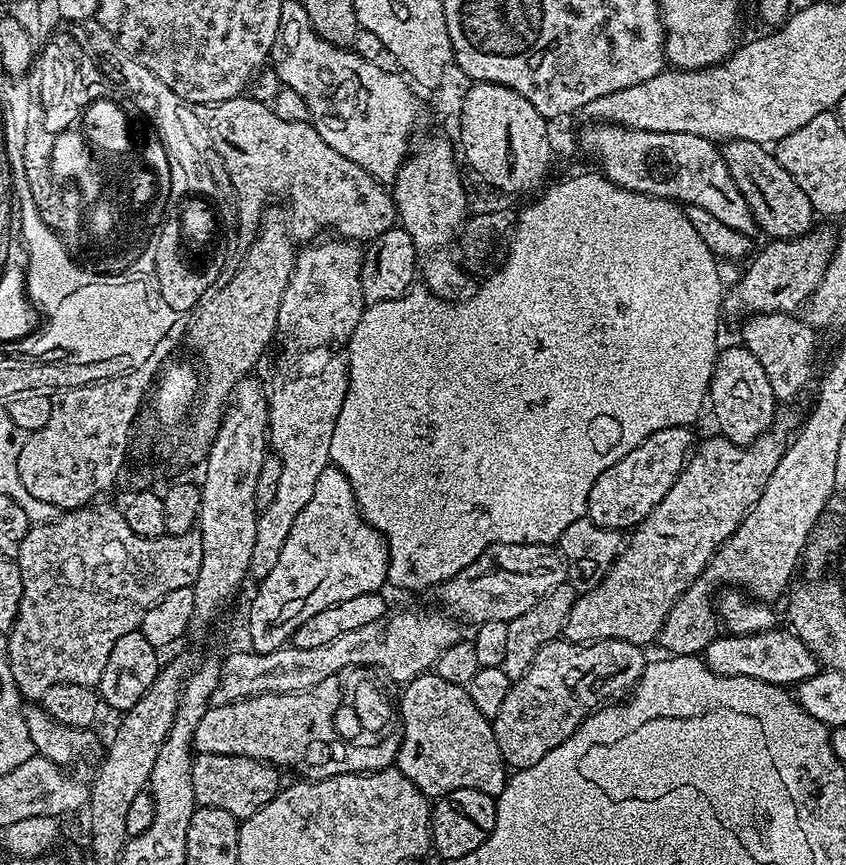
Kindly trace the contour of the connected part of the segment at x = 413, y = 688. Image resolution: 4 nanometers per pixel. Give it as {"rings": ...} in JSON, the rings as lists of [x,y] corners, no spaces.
{"rings":[[[425,674],[415,676],[413,680],[407,681],[403,685],[403,688],[404,693],[401,694],[400,700],[398,696],[398,719],[402,735],[400,737],[400,749],[396,751],[395,767],[399,768],[402,774],[406,774],[406,778],[410,778],[410,782],[414,782],[414,786],[418,786],[418,790],[422,790],[425,796],[429,798],[439,798],[445,796],[447,792],[453,792],[454,790],[482,790],[482,794],[490,794],[494,797],[499,796],[500,791],[504,788],[506,765],[502,754],[498,750],[498,742],[494,738],[492,721],[482,714],[482,710],[478,710],[478,706],[474,706],[474,702],[470,702],[470,694],[467,687],[462,684],[455,684],[454,682],[446,682],[446,678],[435,674]]]}

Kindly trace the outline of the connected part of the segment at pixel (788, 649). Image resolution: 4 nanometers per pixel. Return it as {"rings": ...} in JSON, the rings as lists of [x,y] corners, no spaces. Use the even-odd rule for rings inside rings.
{"rings":[[[780,626],[745,636],[721,634],[714,642],[710,642],[710,646],[706,646],[702,659],[709,670],[719,676],[745,676],[781,686],[798,685],[822,668],[806,642],[802,642],[795,632]]]}

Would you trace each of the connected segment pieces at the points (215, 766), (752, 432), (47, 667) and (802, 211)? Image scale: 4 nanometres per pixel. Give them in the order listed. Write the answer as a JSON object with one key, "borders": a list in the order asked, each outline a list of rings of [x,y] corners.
{"borders":[[[[201,752],[192,757],[192,786],[197,805],[202,808],[226,810],[237,821],[245,820],[250,814],[262,810],[266,802],[276,797],[282,787],[281,769],[245,756],[210,754]]],[[[743,346],[728,348],[719,353],[712,371],[712,381],[708,384],[708,400],[710,412],[716,415],[720,423],[719,435],[732,444],[753,444],[767,432],[778,415],[778,401],[774,390],[770,390],[770,381],[766,378],[766,370],[762,370],[762,362],[750,354]]],[[[85,506],[65,511],[59,518],[48,524],[34,524],[29,527],[28,533],[22,538],[18,563],[20,565],[20,577],[22,578],[22,602],[18,610],[18,618],[14,626],[6,634],[8,640],[8,668],[12,671],[12,680],[15,691],[28,702],[43,701],[46,690],[55,684],[77,684],[91,688],[99,685],[102,678],[102,670],[106,670],[106,662],[110,659],[110,650],[114,650],[114,642],[122,638],[122,634],[130,634],[137,631],[146,618],[146,610],[150,610],[159,600],[166,598],[170,590],[182,590],[191,588],[198,578],[198,570],[202,570],[202,538],[199,531],[193,530],[177,536],[162,535],[158,538],[142,538],[126,526],[126,518],[119,507],[96,508],[97,506]]],[[[725,140],[721,152],[727,170],[742,191],[754,214],[759,231],[768,235],[769,239],[789,240],[803,236],[815,225],[816,213],[810,204],[810,198],[803,193],[798,182],[794,181],[782,164],[778,162],[775,153],[765,145],[745,140]]]]}

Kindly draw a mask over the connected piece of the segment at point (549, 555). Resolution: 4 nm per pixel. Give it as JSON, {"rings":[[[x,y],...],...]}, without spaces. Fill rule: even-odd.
{"rings":[[[492,544],[466,570],[438,586],[439,607],[457,621],[473,620],[479,626],[495,620],[510,621],[526,614],[534,602],[569,579],[563,556],[551,544]]]}

